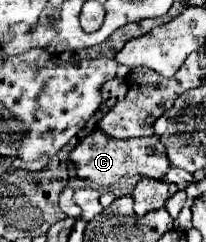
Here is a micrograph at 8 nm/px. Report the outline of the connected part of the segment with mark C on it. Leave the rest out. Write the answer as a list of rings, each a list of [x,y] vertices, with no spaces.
[[[94,131],[72,149],[68,159],[74,165],[78,179],[92,181],[100,187],[112,187],[120,177],[134,177],[134,175],[148,179],[162,179],[170,169],[170,159],[164,145],[160,143],[160,137],[116,139],[116,137],[108,137],[106,133]]]

